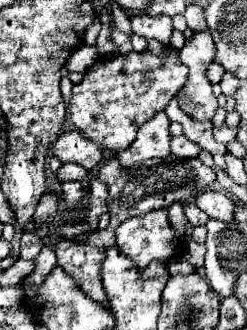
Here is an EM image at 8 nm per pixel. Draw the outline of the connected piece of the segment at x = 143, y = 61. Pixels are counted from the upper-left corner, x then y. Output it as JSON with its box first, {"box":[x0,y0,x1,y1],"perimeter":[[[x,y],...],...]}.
{"box":[70,50,188,152],"perimeter":[[[170,50],[166,58],[158,58],[152,52],[130,52],[124,56],[102,58],[84,74],[84,80],[74,86],[70,120],[88,140],[110,152],[122,152],[136,140],[138,128],[168,106],[186,76],[188,68],[180,64],[176,50]]]}

